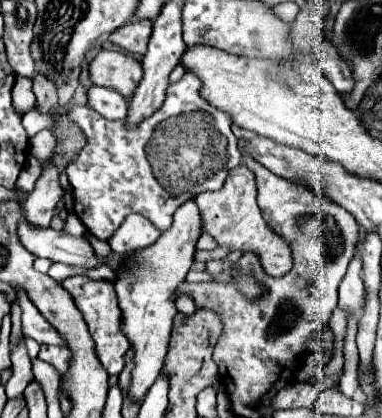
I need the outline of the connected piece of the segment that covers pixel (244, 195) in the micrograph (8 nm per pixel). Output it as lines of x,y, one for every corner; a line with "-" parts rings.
242,163
234,169
228,171
228,177
222,185
222,189
218,191
204,191
200,195
196,195
196,203
202,211
204,217
204,231
210,233
218,245
222,247
230,247
232,251
242,249
244,253
254,251
260,255
260,263
264,267
264,271
268,275
280,277
286,275
288,263
292,265
292,253
290,253
290,245
286,239
282,239
280,235
276,235
266,221
260,215
260,207
256,203
256,181
254,181
254,173

